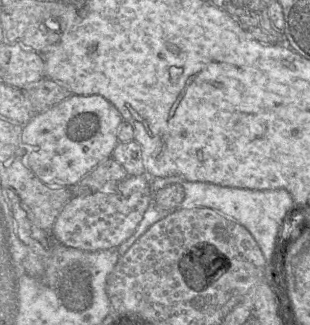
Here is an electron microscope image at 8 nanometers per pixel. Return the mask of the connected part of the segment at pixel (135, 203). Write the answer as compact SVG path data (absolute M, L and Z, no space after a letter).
M147 174L127 176L90 195L73 195L55 221L54 238L64 246L89 252L117 248L133 234L151 200L151 178Z

